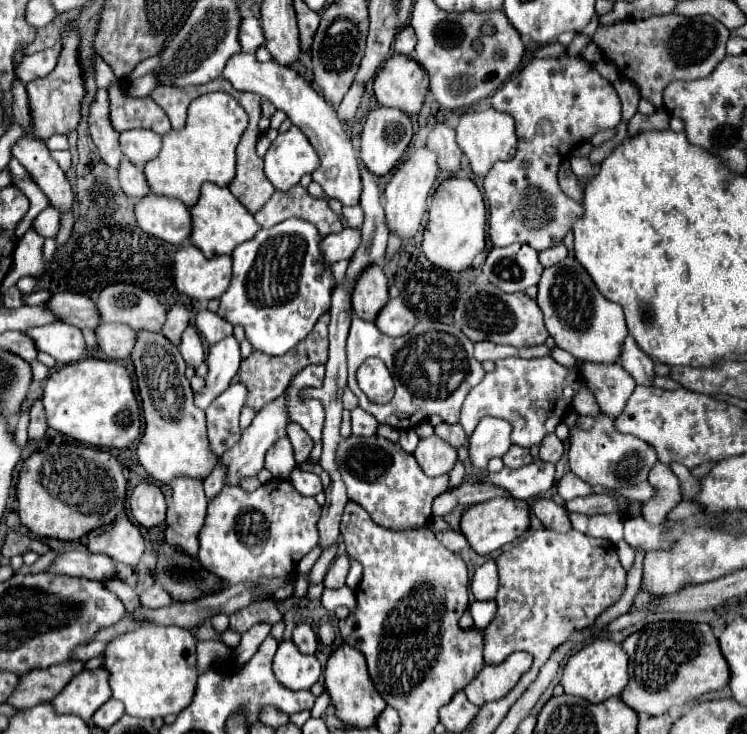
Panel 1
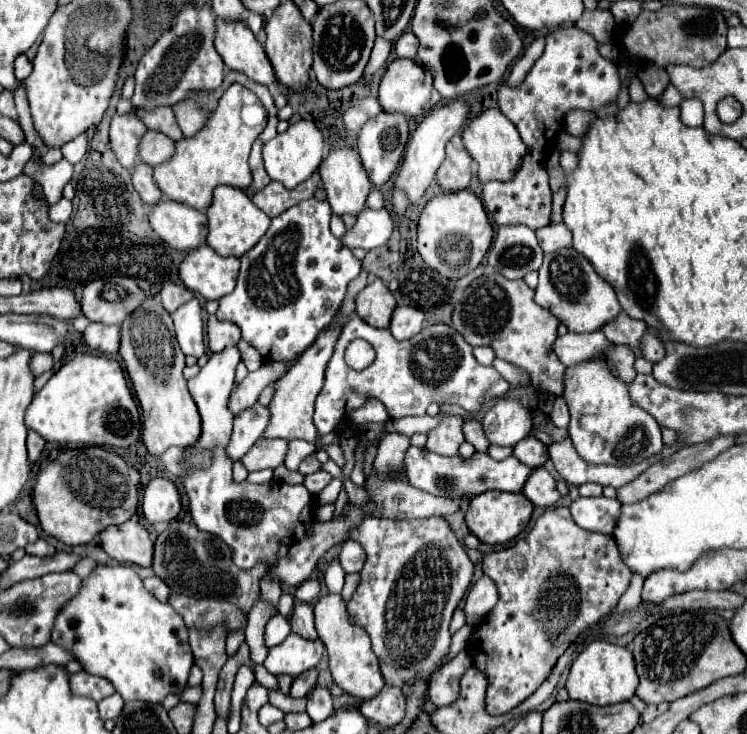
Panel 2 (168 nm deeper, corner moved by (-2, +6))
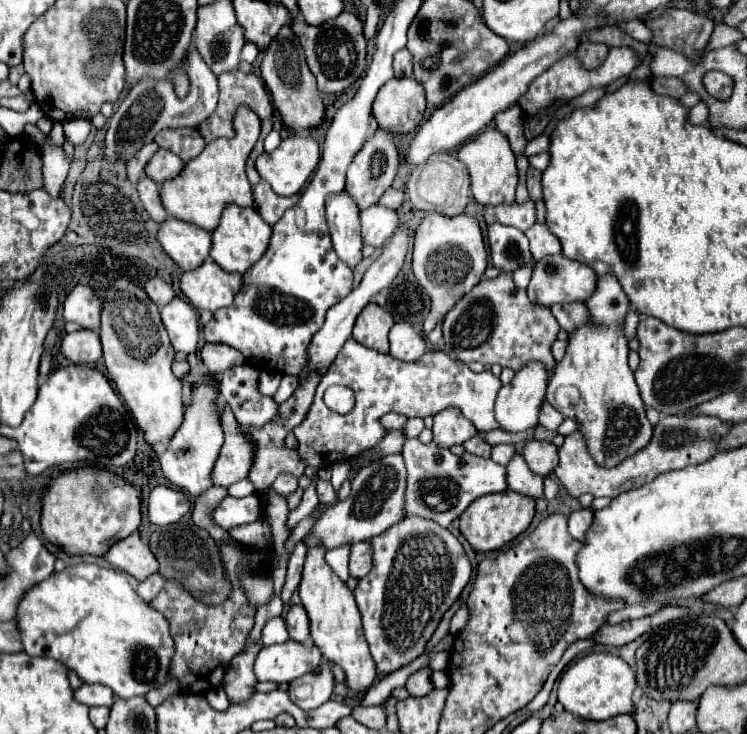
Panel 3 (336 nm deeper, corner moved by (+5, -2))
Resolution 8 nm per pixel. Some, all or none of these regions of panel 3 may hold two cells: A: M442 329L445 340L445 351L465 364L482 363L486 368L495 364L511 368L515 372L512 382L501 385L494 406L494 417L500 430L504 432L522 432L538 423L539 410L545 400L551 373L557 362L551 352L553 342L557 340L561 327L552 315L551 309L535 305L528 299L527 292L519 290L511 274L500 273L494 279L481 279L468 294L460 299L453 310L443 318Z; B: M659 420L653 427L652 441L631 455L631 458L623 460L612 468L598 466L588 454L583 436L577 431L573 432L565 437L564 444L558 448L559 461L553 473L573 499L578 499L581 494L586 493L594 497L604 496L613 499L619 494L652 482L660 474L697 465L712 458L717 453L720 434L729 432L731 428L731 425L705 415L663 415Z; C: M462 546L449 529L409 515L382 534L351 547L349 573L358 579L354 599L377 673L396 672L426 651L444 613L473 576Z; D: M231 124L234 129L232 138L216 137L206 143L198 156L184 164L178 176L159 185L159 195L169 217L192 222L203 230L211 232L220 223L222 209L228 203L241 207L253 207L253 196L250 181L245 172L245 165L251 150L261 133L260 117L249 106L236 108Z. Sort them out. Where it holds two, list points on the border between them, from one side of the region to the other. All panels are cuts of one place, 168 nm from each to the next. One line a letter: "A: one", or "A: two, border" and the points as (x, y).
A: two, border (515, 373), (529, 360), (539, 361), (550, 373)
B: one
C: two, border (366, 541), (369, 543), (371, 550), (371, 567), (358, 579)
D: one

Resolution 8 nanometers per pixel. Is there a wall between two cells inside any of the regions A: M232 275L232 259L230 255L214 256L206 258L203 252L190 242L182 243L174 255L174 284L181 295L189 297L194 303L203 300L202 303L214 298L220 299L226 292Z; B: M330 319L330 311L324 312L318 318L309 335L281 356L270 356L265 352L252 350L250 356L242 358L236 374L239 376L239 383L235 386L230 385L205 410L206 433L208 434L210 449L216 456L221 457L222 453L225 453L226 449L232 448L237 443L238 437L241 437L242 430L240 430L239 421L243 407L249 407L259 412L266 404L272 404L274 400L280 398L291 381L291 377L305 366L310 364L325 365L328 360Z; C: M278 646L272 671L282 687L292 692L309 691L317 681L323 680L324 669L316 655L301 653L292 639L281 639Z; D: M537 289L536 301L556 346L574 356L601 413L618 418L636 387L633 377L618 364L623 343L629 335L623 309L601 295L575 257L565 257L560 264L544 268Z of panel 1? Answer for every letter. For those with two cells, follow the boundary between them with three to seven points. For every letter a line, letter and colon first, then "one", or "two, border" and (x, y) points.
A: one
B: two, border (239, 383), (246, 389), (244, 406)
C: one
D: two, border (617, 363), (581, 362), (579, 364)

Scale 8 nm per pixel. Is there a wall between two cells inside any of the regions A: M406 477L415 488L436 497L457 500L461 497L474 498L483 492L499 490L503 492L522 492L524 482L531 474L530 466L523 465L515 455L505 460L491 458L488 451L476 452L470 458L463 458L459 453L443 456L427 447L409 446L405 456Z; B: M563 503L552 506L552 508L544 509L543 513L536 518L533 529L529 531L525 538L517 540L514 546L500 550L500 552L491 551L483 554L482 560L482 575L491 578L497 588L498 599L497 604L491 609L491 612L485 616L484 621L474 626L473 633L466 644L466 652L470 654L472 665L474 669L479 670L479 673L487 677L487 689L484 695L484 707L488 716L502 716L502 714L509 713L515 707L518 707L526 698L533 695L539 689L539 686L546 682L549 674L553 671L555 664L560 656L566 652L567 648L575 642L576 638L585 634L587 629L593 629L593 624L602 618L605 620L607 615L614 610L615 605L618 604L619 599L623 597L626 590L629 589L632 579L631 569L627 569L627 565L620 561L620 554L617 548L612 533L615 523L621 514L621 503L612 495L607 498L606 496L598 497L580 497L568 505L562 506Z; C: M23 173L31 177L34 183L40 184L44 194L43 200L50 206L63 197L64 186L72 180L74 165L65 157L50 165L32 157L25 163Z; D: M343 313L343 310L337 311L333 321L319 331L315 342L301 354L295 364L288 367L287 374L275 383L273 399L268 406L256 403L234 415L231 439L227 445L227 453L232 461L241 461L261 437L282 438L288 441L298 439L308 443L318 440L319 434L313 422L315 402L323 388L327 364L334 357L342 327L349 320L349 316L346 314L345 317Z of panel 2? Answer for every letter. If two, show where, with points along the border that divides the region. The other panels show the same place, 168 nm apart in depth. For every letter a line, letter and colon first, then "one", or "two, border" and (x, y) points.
A: one
B: two, border (568, 505), (572, 520), (577, 525), (590, 531), (611, 535)
C: one
D: two, border (268, 406), (270, 419), (269, 424), (262, 432), (262, 436)

